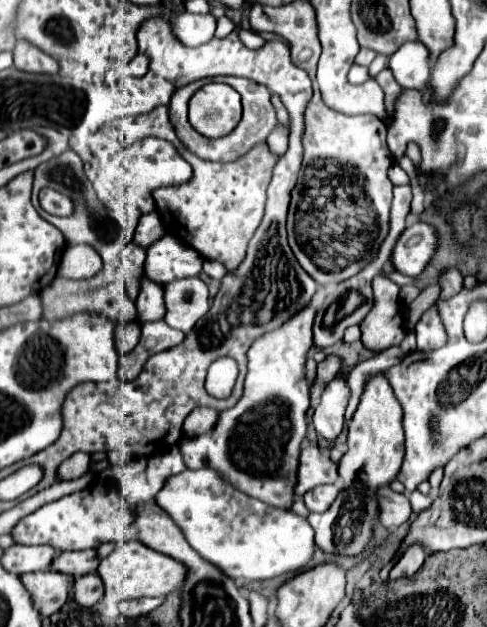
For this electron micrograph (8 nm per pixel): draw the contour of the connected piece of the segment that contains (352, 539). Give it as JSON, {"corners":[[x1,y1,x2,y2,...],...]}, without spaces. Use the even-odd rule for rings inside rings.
{"corners":[[383,371,371,375,363,387,359,407,349,423,349,451,339,463,339,475,347,481,335,503,321,515,307,515,309,525,315,531,315,545,325,553,361,553,371,537,371,519,377,515,375,489,391,483,399,465,403,463,403,427,401,427,401,405]]}

